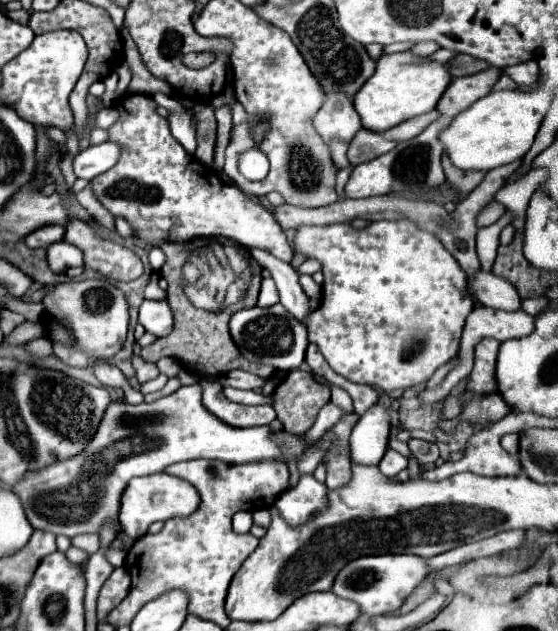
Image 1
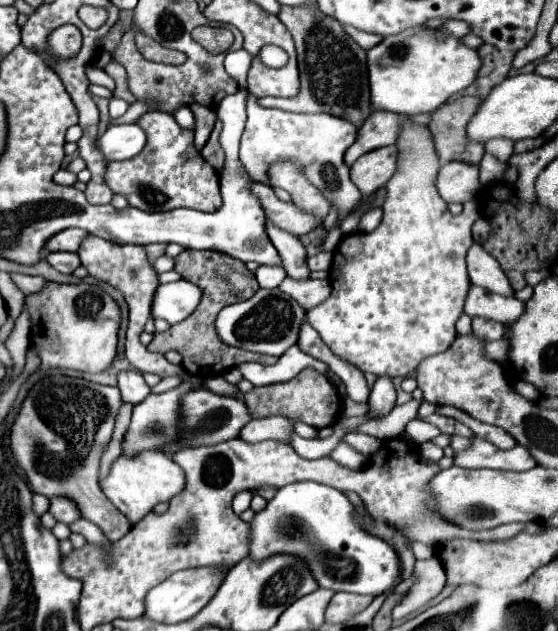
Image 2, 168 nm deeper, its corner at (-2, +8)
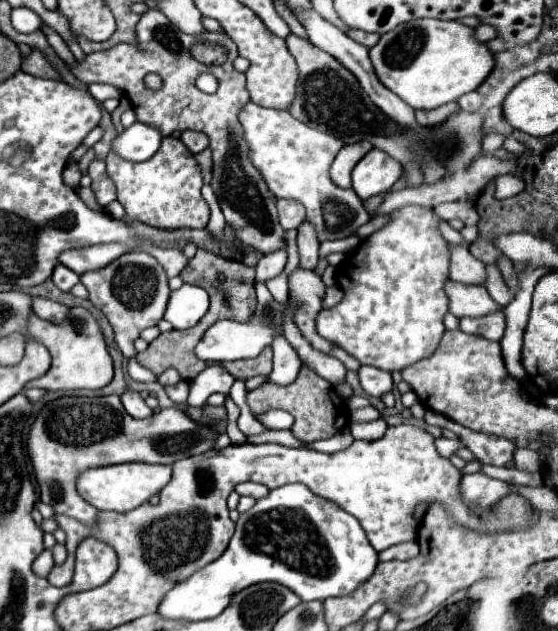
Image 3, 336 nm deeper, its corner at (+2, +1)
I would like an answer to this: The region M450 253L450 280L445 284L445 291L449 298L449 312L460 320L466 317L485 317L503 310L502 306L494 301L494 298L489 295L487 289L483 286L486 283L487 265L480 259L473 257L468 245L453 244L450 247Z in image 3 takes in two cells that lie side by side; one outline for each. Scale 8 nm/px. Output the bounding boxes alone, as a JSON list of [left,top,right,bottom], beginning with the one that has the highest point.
[[449,244,487,285],[445,280,503,320]]

